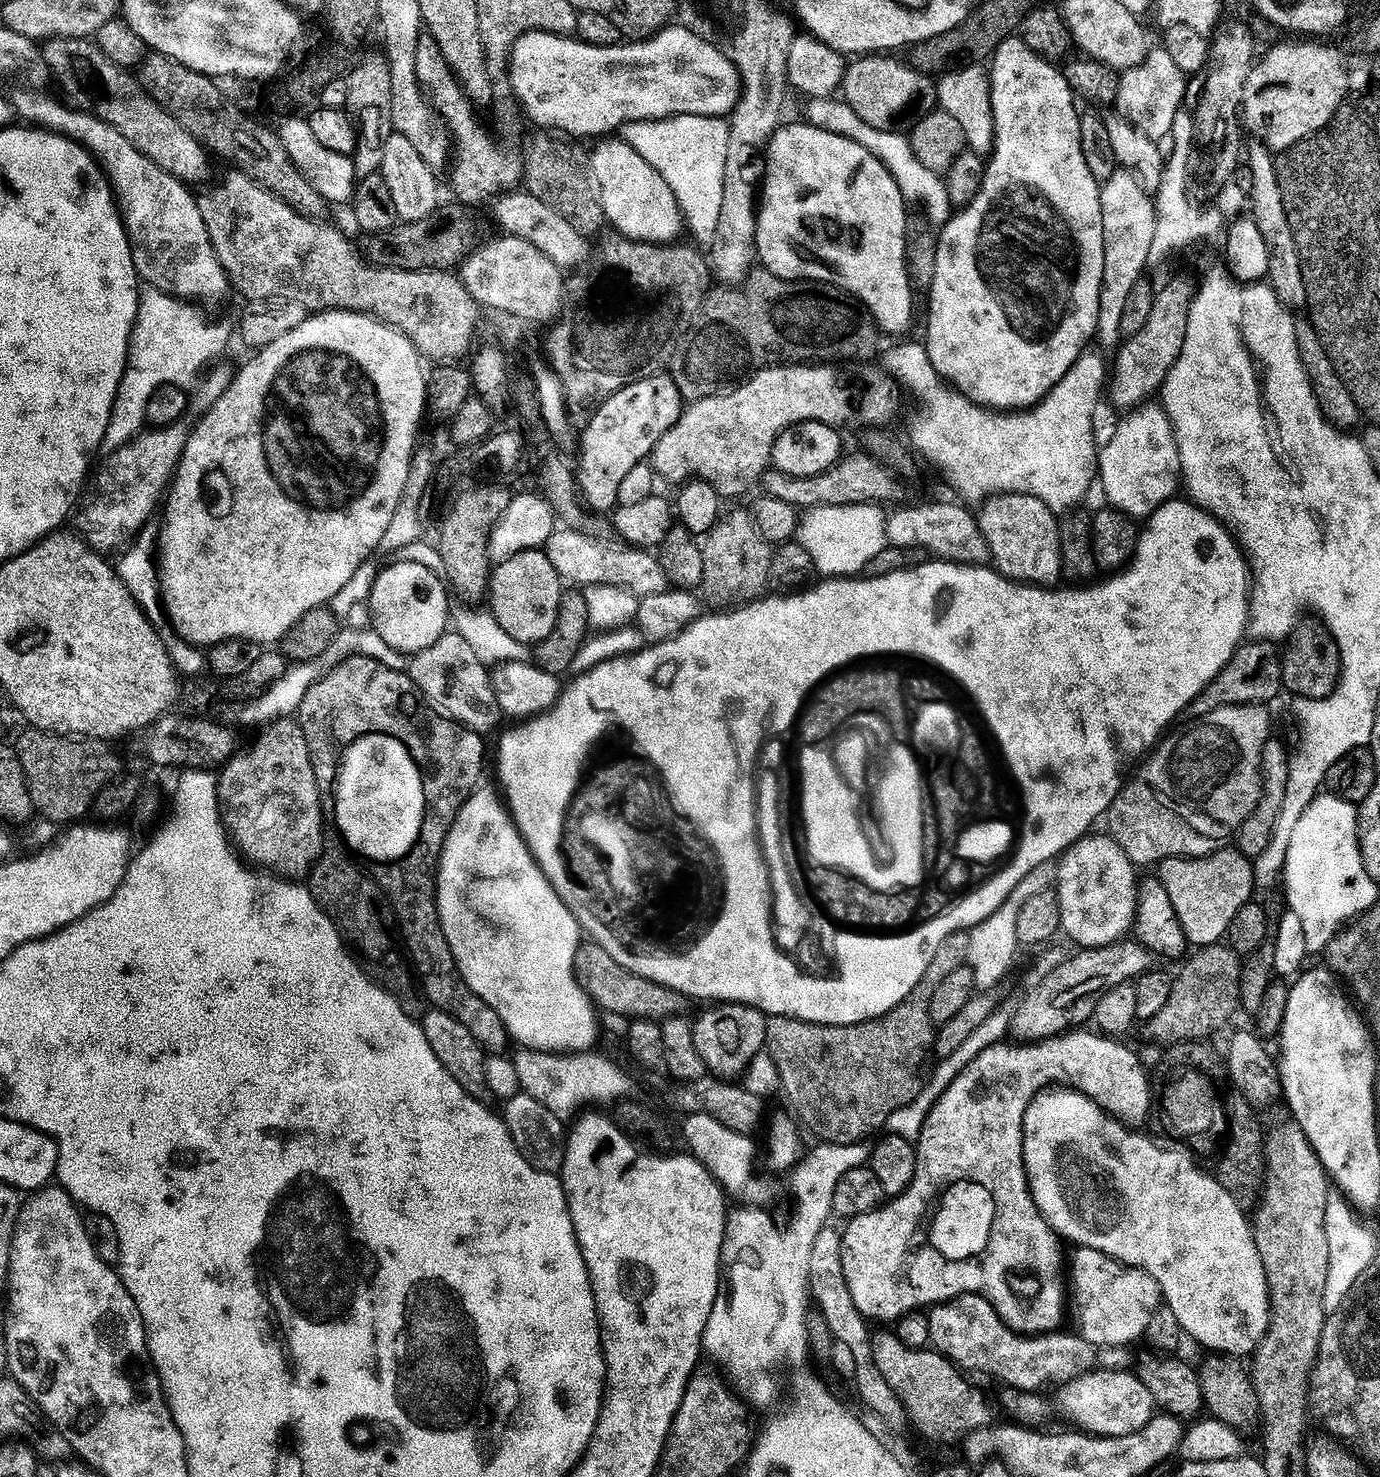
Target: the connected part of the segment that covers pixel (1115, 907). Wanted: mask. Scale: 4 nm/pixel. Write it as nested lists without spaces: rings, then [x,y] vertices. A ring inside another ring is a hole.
[[[1096,835],[1085,836],[1067,853],[1063,861],[1065,880],[1058,887],[1063,935],[1081,944],[1078,946],[1084,950],[1105,948],[1108,944],[1123,941],[1133,931],[1138,905],[1138,868],[1133,857],[1124,852],[1111,835]],[[1104,900],[1112,904],[1108,912],[1104,912]],[[1104,916],[1108,916],[1108,920],[1104,920]],[[1104,924],[1108,924],[1108,936],[1104,936]],[[1116,924],[1120,924],[1120,932],[1116,932]]]

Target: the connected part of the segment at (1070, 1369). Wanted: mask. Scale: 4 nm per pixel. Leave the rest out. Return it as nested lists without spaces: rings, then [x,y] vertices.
[[[1059,1332],[1053,1334],[1039,1333],[1032,1340],[1032,1388],[1043,1391],[1047,1384],[1056,1384],[1059,1380],[1068,1380],[1062,1383],[1057,1392],[1054,1404],[1057,1411],[1072,1424],[1073,1427],[1090,1435],[1108,1437],[1124,1437],[1140,1433],[1156,1415],[1156,1396],[1152,1387],[1143,1377],[1137,1373],[1124,1372],[1122,1370],[1094,1370],[1076,1376],[1082,1360],[1086,1360],[1092,1354],[1091,1344],[1073,1338],[1070,1335],[1062,1335]]]

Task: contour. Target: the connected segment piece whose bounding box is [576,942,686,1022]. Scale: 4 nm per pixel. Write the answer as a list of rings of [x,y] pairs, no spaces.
[[[588,942],[581,947],[576,956],[576,978],[583,986],[585,994],[592,999],[593,1005],[604,1012],[653,1022],[663,1022],[684,1012],[686,998],[681,992],[631,973],[619,965],[616,957],[608,954],[601,943]]]

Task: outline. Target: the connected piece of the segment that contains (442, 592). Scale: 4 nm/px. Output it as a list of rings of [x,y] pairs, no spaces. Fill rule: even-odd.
[[[392,562],[379,577],[375,577],[370,607],[374,631],[394,650],[415,654],[434,646],[449,631],[448,592],[444,580],[426,566]]]

